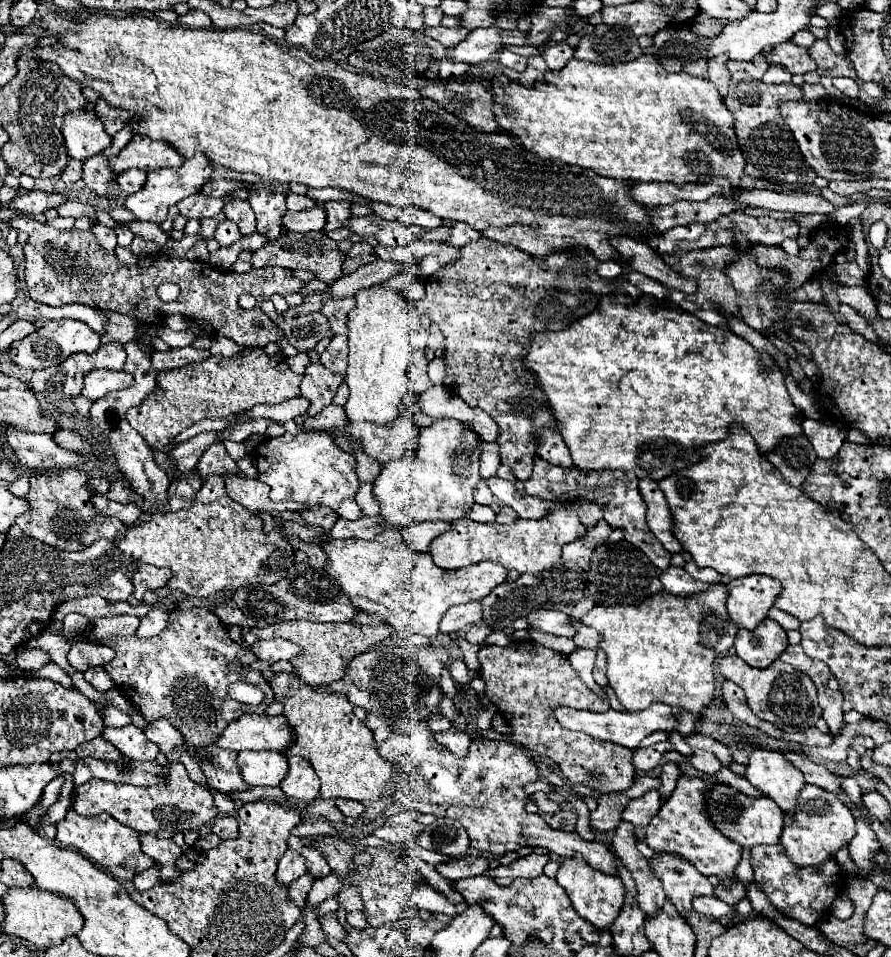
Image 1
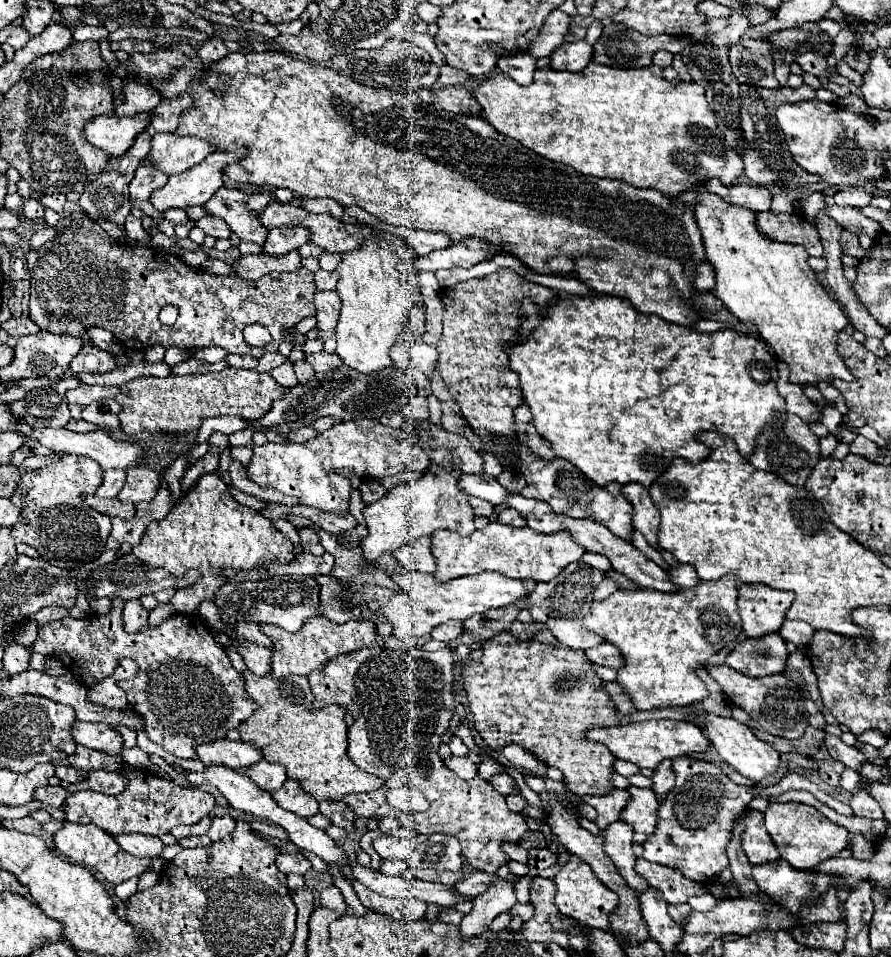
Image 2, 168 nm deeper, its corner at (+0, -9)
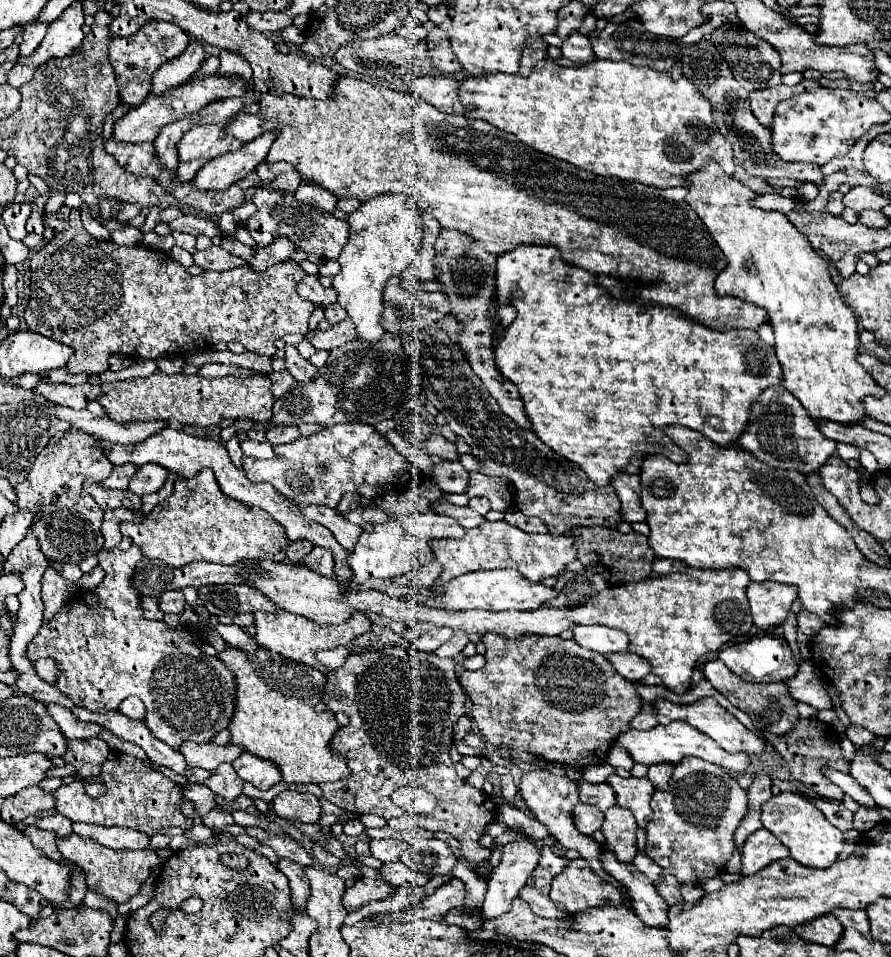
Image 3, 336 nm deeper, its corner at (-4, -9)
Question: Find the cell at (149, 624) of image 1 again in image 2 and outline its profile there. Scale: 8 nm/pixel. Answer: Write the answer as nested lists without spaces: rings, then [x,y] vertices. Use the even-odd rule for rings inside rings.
[[[168,602],[168,604],[158,604],[152,612],[150,612],[150,618],[148,618],[148,624],[150,626],[158,626],[160,622],[164,622],[166,618],[170,618],[174,614],[174,606]]]

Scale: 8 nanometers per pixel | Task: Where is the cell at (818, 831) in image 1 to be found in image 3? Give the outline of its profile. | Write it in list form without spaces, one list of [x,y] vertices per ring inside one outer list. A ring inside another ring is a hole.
[[[782,792],[778,796],[772,796],[762,806],[762,824],[790,850],[790,856],[798,864],[808,868],[828,868],[830,864],[834,864],[844,848],[844,834],[836,826],[832,826],[824,818],[824,814],[800,794]]]

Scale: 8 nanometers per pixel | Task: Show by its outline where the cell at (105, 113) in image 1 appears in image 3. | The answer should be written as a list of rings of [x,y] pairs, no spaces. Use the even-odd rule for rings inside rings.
[[[192,42],[178,58],[162,64],[152,76],[150,96],[162,96],[172,88],[182,86],[200,68],[204,56],[206,54],[202,50],[202,44]]]

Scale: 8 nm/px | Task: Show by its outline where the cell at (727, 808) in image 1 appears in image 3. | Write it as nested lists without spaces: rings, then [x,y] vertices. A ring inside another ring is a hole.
[[[760,828],[758,832],[750,834],[742,848],[742,874],[750,876],[760,872],[764,866],[788,858],[790,852],[786,852],[786,846],[772,836],[772,832],[766,832],[766,828]]]

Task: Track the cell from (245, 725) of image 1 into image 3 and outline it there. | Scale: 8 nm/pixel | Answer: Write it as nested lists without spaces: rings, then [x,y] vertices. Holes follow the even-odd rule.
[[[184,742],[180,750],[190,766],[198,766],[204,770],[216,770],[224,762],[232,764],[244,752],[242,746],[234,746],[234,744],[218,746],[214,742],[206,742],[206,744]]]

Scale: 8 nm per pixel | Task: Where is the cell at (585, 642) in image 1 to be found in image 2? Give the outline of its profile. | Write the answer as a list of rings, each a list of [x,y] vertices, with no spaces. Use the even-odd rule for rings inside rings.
[[[604,642],[600,646],[594,646],[594,648],[588,648],[586,650],[588,658],[594,662],[594,664],[600,664],[600,666],[608,666],[608,668],[622,668],[624,660],[622,660],[622,654],[618,652],[618,648],[614,648],[612,644]]]

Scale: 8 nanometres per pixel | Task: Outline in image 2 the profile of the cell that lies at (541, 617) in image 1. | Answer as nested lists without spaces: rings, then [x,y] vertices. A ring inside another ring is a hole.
[[[554,618],[554,620],[548,620],[548,630],[554,634],[554,638],[562,644],[568,644],[572,648],[580,648],[580,650],[586,650],[586,648],[592,648],[592,646],[598,646],[606,640],[602,640],[602,636],[590,632],[582,620],[566,620],[566,618]]]

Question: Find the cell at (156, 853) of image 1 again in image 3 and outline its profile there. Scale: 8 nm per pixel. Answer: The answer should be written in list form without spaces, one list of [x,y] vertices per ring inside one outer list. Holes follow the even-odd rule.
[[[74,822],[72,830],[84,838],[92,838],[100,842],[102,846],[114,848],[114,850],[146,850],[150,844],[150,836],[130,830],[130,828],[106,828],[106,826],[94,826],[94,824],[82,824]]]

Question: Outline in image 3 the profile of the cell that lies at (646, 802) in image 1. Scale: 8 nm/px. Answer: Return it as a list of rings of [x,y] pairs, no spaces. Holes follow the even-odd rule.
[[[612,774],[608,778],[608,784],[616,792],[618,806],[630,810],[638,822],[638,828],[646,828],[652,816],[650,800],[654,794],[654,786],[648,778],[620,778],[618,774]]]

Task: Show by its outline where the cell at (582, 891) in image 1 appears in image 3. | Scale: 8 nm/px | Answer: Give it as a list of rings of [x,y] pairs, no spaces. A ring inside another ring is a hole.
[[[584,858],[570,860],[564,872],[552,880],[550,898],[560,910],[568,914],[622,904],[620,892],[612,884],[596,876]]]

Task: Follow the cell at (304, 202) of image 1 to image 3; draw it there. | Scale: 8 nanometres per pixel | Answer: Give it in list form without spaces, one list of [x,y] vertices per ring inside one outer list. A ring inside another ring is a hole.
[[[260,186],[252,194],[252,202],[258,206],[258,212],[248,220],[246,228],[250,230],[250,234],[258,246],[268,246],[278,236],[286,236],[286,238],[294,240],[298,250],[316,254],[326,260],[336,260],[340,250],[344,248],[344,244],[348,242],[348,230],[350,230],[348,222],[338,220],[336,216],[322,212],[318,208],[298,204],[294,194],[286,194],[286,192],[280,194],[278,190],[270,190],[268,186]]]

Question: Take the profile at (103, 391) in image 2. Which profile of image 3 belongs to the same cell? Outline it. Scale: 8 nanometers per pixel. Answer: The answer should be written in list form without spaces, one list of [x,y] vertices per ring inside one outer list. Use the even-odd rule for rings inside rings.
[[[40,382],[36,386],[36,392],[42,394],[44,398],[74,408],[74,410],[82,410],[86,408],[88,402],[96,400],[98,396],[102,396],[102,388],[94,386],[94,384],[82,384],[82,386],[70,386],[70,384],[46,384]]]

